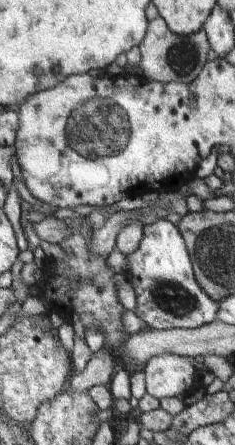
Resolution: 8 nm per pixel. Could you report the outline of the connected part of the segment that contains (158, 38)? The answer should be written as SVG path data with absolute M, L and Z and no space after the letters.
M158 16L151 21L147 37L139 46L141 52L141 74L148 80L162 84L181 82L190 84L203 70L210 45L203 29L190 36L178 36L168 28L167 22Z

